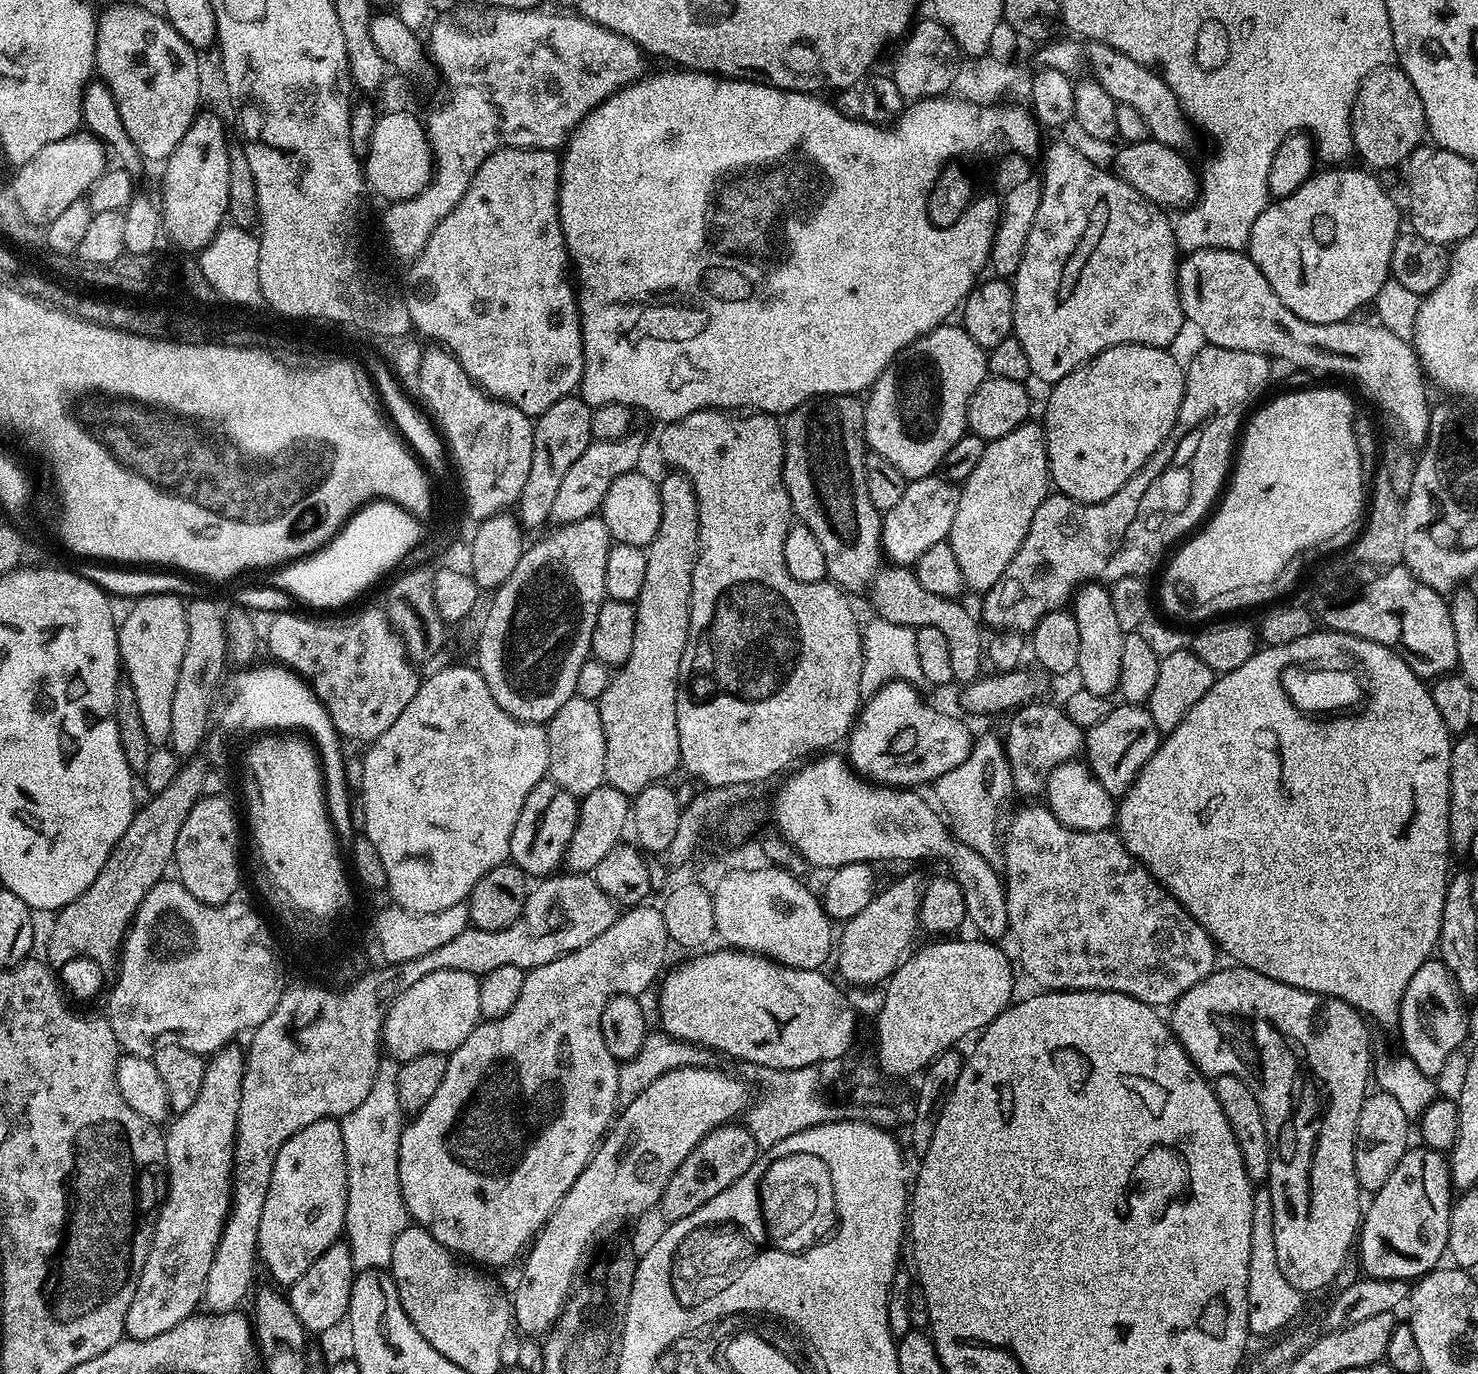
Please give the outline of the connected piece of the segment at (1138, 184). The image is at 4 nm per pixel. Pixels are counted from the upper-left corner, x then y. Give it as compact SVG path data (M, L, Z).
M1151 138L1128 142L1120 147L1124 148L1117 150L1116 157L1110 163L1111 171L1116 173L1118 179L1125 180L1130 187L1138 190L1138 194L1168 210L1187 210L1197 203L1200 195L1197 171L1195 173L1188 166L1177 149Z

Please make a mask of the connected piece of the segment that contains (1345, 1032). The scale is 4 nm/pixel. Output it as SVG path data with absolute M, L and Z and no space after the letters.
M1243 966L1231 967L1213 970L1205 980L1198 982L1198 1012L1208 1012L1208 1020L1216 1020L1216 1028L1224 1028L1224 1036L1220 1036L1218 1042L1218 1068L1256 1068L1256 1074L1248 1083L1264 1094L1271 1088L1280 1088L1280 1092L1292 1092L1292 1088L1296 1088L1296 1092L1300 1092L1296 1104L1308 1108L1308 1116L1300 1116L1300 1124L1312 1120L1316 1128L1308 1128L1308 1132L1320 1132L1320 1140L1312 1144L1312 1148L1316 1148L1316 1152L1312 1152L1312 1208L1304 1208L1304 1212L1273 1212L1273 1216L1280 1216L1280 1220L1274 1220L1278 1268L1291 1286L1301 1294L1308 1294L1333 1283L1343 1259L1353 1251L1360 1231L1362 1191L1355 1178L1354 1150L1356 1123L1374 1068L1374 1051L1368 1041L1369 1025L1361 1013L1338 998L1283 984Z

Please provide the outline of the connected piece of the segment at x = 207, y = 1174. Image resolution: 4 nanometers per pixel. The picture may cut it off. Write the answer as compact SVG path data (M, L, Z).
M236 1046L211 1053L210 1059L204 1065L202 1090L198 1098L194 1098L194 1106L179 1113L175 1117L176 1121L173 1119L167 1125L164 1141L168 1163L168 1194L155 1213L152 1245L140 1271L130 1310L126 1310L124 1330L133 1340L145 1340L154 1338L154 1334L166 1334L170 1326L178 1326L178 1322L193 1315L201 1307L206 1278L210 1274L210 1262L214 1262L216 1247L228 1220L228 1212L232 1208L232 1163L245 1059L245 1053L241 1049L239 1052Z

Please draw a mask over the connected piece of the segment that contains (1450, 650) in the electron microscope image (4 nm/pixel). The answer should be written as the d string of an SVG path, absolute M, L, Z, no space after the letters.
M1403 566L1386 568L1377 580L1367 582L1363 592L1348 604L1324 608L1325 629L1378 642L1398 654L1425 682L1449 675L1456 668L1454 622L1450 622L1448 600L1441 593L1420 584Z

